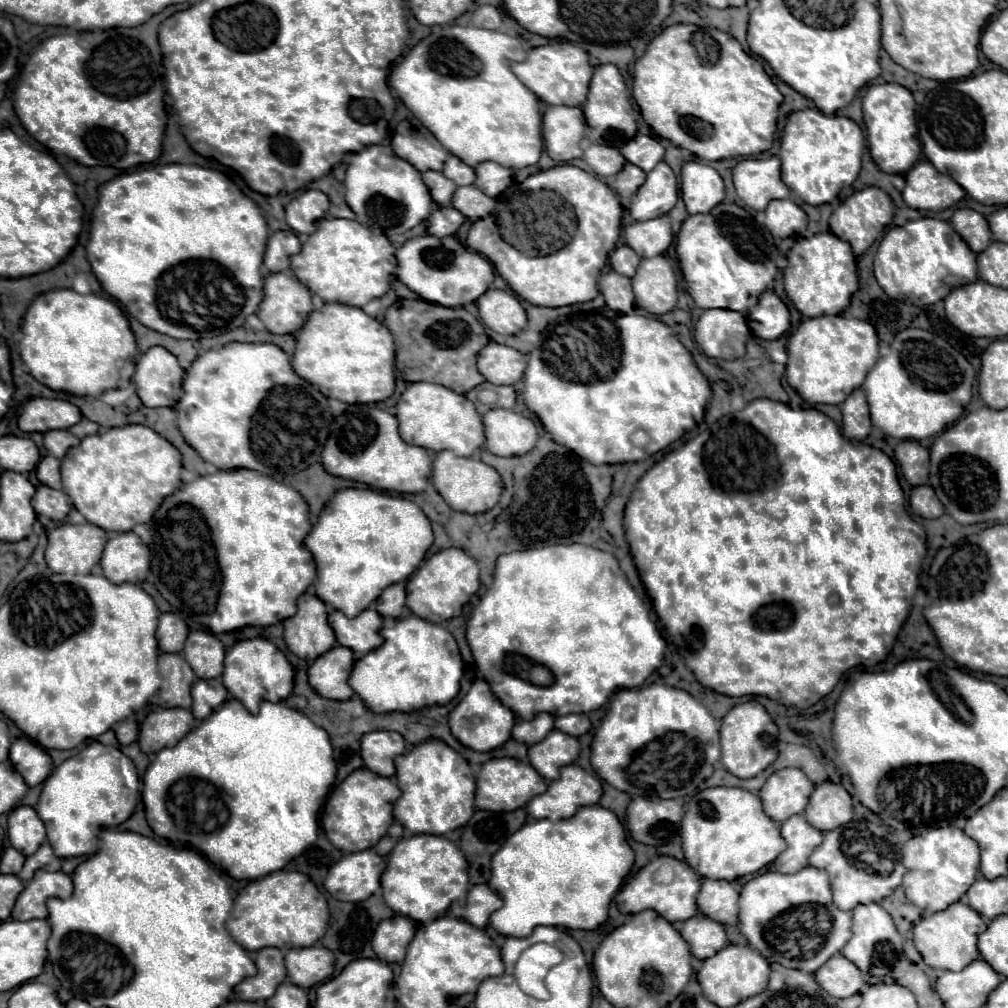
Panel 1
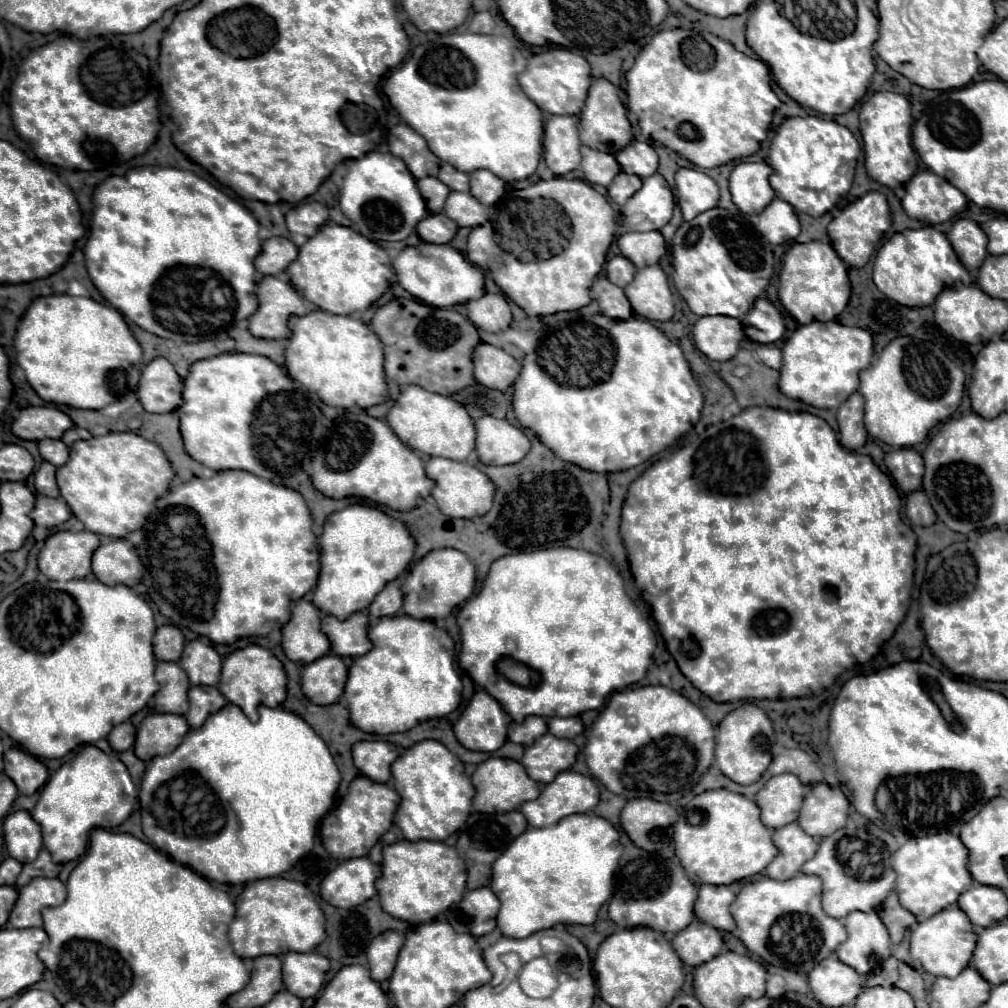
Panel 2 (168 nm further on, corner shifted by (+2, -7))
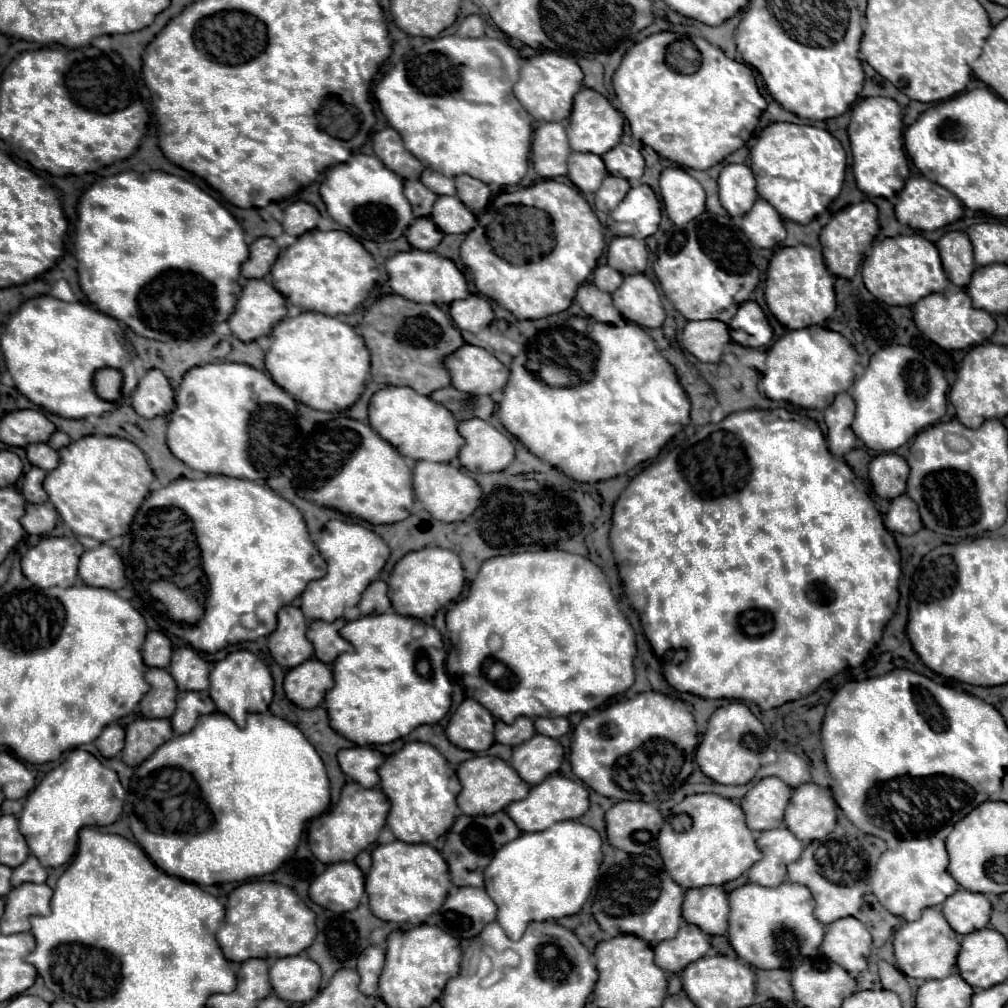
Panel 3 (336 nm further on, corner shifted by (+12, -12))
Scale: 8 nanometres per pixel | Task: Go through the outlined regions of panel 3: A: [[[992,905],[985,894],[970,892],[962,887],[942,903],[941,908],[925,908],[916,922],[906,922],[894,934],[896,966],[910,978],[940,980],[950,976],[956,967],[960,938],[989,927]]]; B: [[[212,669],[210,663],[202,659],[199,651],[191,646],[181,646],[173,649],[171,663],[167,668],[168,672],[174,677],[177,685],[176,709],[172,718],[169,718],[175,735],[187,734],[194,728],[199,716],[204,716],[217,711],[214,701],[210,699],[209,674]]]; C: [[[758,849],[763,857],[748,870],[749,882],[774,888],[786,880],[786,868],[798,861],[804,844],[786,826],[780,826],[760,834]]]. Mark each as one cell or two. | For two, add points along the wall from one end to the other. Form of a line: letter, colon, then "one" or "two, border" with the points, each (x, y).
A: two, border (941, 908), (946, 922), (960, 937)
B: two, border (179, 691), (194, 690), (209, 691)
C: one

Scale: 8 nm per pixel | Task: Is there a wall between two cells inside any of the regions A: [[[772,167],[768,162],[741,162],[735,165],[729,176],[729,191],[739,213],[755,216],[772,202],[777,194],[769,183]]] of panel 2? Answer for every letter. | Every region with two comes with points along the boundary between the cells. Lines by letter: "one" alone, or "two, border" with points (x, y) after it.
A: one

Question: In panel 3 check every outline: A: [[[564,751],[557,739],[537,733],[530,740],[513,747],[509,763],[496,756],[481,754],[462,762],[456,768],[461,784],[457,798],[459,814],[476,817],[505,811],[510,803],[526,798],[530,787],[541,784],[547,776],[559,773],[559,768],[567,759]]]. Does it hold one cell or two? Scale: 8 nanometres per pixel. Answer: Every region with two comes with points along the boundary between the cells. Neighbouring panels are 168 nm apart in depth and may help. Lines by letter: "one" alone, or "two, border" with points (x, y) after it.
A: two, border (509, 763), (519, 775), (531, 786)

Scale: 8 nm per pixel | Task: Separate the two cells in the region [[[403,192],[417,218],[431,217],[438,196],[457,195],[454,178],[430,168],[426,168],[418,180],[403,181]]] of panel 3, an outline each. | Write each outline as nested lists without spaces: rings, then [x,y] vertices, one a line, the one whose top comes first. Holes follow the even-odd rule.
[[[426,168],[426,170],[422,172],[422,177],[419,178],[419,180],[421,180],[422,184],[424,184],[426,188],[429,188],[429,190],[438,196],[457,195],[454,178],[445,176],[445,174],[442,174],[435,170],[430,170],[430,168]]]
[[[419,179],[403,181],[403,192],[413,209],[414,217],[431,217],[433,206],[438,199],[437,194],[426,188]]]

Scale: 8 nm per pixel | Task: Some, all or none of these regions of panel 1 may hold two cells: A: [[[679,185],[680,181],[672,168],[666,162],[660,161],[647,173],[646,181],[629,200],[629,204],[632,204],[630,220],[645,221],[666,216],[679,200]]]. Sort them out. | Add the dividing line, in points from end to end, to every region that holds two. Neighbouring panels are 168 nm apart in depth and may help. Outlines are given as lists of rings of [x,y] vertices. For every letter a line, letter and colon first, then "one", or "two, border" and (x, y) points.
A: one

